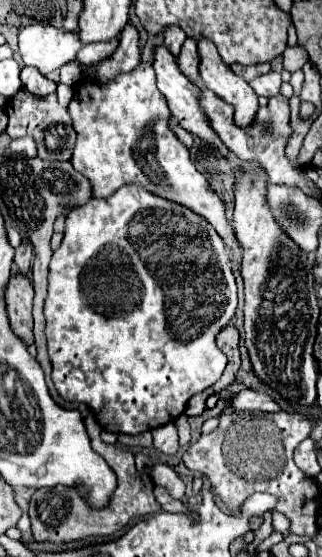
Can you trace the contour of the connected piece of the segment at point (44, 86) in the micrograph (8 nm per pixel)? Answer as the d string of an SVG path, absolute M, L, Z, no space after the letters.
M27 66L21 70L21 82L23 82L23 88L31 92L35 98L45 98L57 90L55 82L47 80L43 74L39 74L39 70L27 68Z

